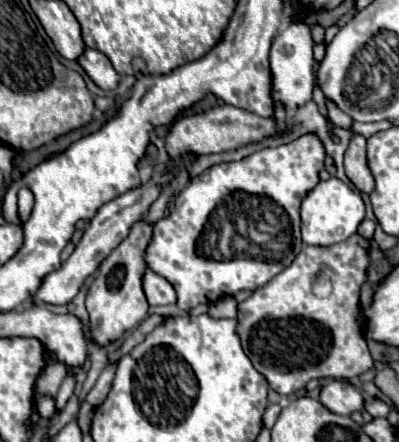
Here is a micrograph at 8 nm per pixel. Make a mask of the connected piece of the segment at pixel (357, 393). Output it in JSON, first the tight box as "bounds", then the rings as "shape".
{"bounds":[320,380,364,416],"shape":[[[332,380],[332,382],[328,382],[328,384],[322,386],[322,390],[320,390],[320,402],[330,412],[348,416],[352,412],[362,410],[364,396],[362,396],[362,390],[358,386],[348,384],[348,382],[340,382],[340,380]]]}

